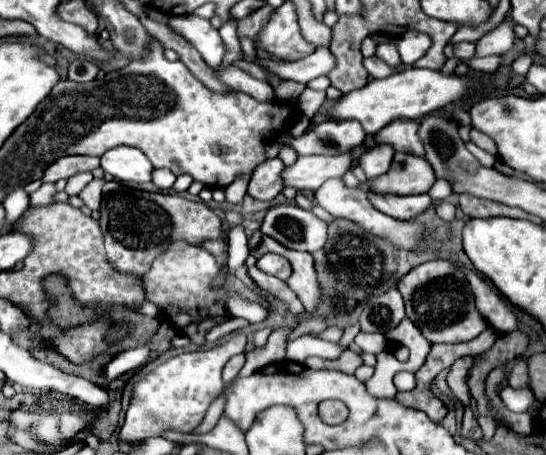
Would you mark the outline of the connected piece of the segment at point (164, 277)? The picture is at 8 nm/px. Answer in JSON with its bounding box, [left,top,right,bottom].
[143,242,227,344]

